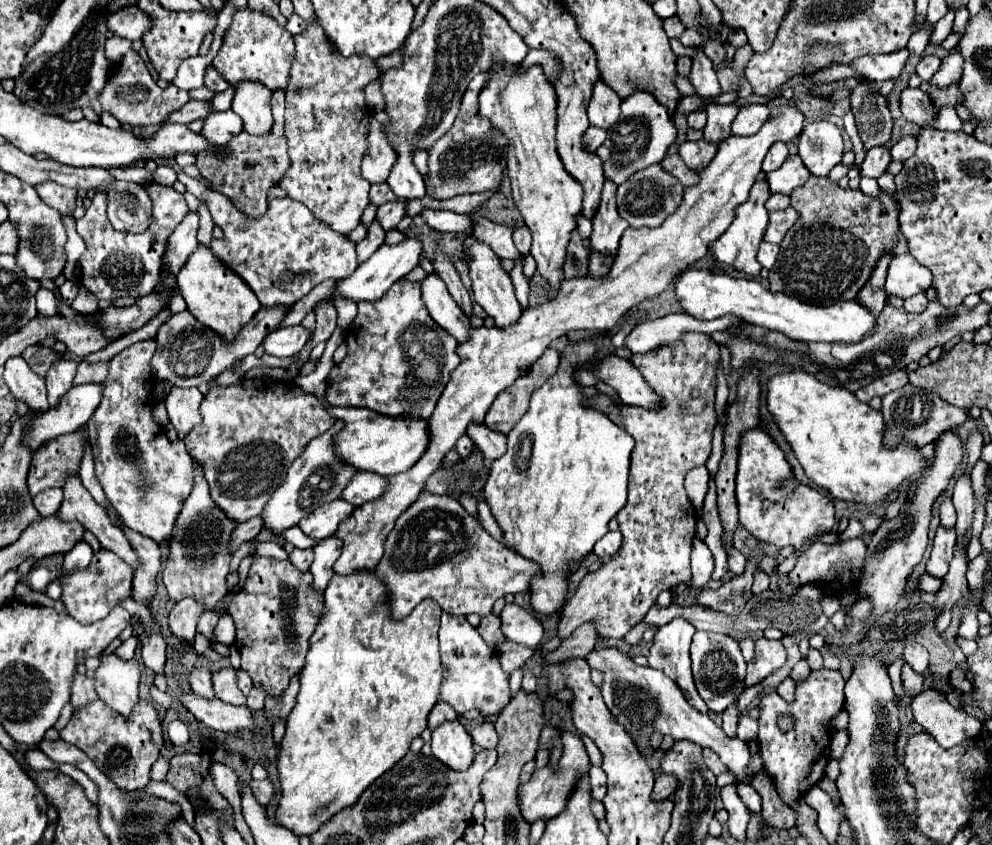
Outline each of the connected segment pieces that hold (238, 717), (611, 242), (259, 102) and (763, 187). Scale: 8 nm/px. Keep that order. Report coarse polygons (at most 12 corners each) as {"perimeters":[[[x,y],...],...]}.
{"perimeters":[[[195,693],[181,703],[205,727],[237,733],[255,729],[255,715]],[[605,181],[591,247],[617,253],[629,227],[617,213],[615,183]],[[259,81],[235,85],[231,109],[247,133],[269,133],[271,91]],[[767,181],[753,185],[731,229],[711,243],[719,263],[759,275],[769,223]]]}

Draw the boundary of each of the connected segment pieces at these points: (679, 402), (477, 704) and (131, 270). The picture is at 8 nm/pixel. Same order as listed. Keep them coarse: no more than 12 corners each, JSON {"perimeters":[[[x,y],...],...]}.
{"perimeters":[[[719,345],[631,357],[661,411],[589,399],[635,439],[623,547],[563,607],[621,639],[691,579]],[[441,615],[441,699],[499,715],[509,673],[465,617]],[[149,183],[153,221],[115,231],[95,193],[77,221],[81,283],[97,299],[155,289],[167,237],[189,207]]]}

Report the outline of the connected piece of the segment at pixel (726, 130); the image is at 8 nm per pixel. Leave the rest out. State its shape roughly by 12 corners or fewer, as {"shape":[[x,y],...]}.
{"shape":[[707,105],[703,139],[719,147],[731,135],[735,105]]}

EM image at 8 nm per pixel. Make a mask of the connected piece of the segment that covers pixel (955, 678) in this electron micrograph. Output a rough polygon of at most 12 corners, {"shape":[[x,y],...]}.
{"shape":[[961,669],[951,673],[950,683],[963,693],[972,690],[971,681]]}

